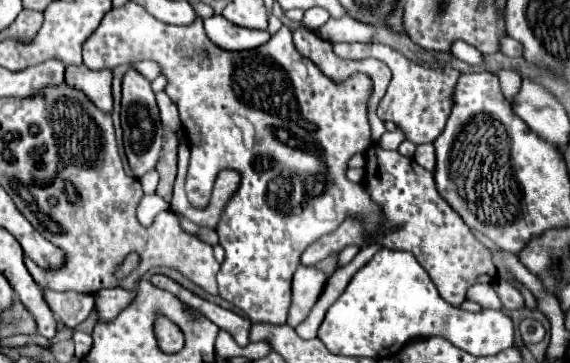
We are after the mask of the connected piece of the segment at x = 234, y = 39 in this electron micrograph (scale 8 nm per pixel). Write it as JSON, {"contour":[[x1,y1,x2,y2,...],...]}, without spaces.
{"contour":[[212,16,204,20,204,30,206,30,206,36,216,46,230,52,258,48,266,44,266,40,270,38,266,30,248,30,248,28,232,26,232,22,228,22,224,16]]}

